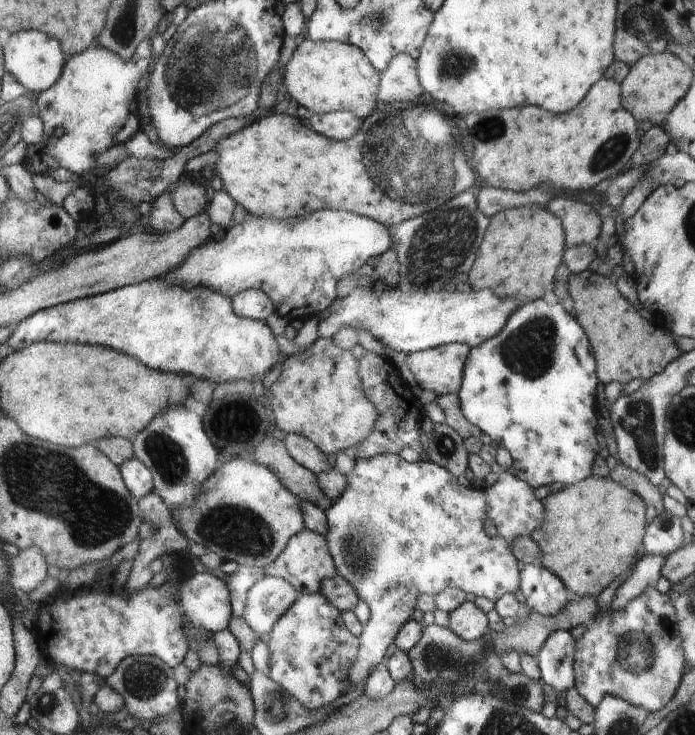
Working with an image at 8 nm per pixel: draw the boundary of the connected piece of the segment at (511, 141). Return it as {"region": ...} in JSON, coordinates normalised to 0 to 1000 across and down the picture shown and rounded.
{"region":[[[866,106],[849,122],[849,133],[837,139],[837,150],[820,150],[820,155],[794,155],[771,144],[673,155],[668,166],[679,185],[676,201],[682,199],[688,239],[705,253],[742,261],[794,248],[803,256],[836,264],[871,242],[886,239],[911,215],[922,193],[915,163],[895,147],[892,116],[882,107]]]}

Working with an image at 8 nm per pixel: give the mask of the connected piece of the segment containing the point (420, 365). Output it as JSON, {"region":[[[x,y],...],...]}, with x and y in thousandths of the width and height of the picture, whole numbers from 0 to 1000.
{"region":[[[647,467],[586,484],[583,505],[594,524],[620,531],[627,537],[658,537],[665,522],[668,493],[679,472],[668,467]]]}

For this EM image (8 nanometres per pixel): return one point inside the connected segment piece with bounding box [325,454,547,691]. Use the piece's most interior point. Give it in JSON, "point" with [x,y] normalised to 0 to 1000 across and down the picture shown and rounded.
{"point":[570,709]}

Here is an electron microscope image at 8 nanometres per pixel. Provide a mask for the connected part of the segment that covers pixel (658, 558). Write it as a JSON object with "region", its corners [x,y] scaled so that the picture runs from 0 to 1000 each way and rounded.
{"region":[[[948,754],[927,755],[888,800],[879,830],[896,831],[906,819],[918,814],[929,801],[944,797],[947,789],[950,789],[957,759],[955,755]]]}

